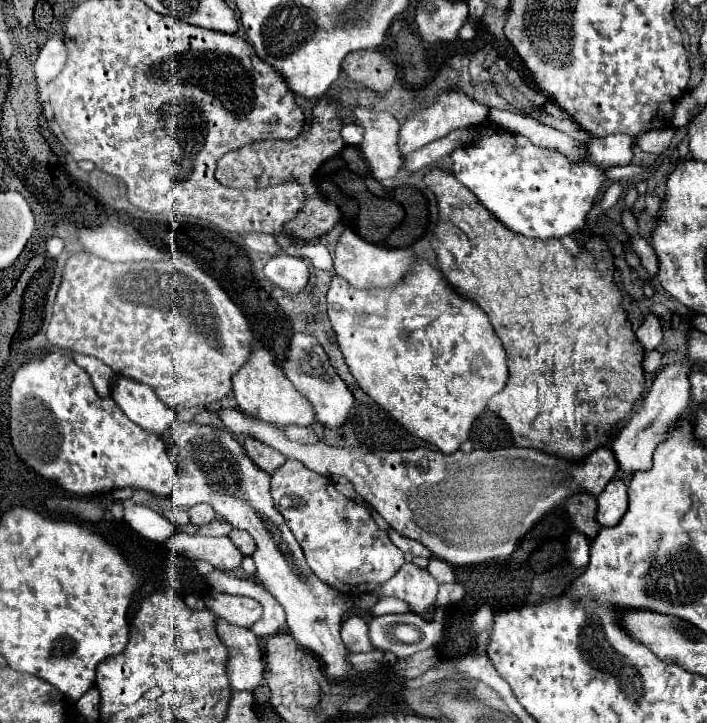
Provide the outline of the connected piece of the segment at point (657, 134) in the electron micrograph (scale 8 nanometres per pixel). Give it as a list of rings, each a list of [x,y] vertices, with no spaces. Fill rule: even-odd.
[[[652,131],[650,135],[640,137],[638,145],[640,145],[640,149],[648,149],[648,153],[654,153],[660,157],[668,149],[672,137],[674,137],[672,131]]]

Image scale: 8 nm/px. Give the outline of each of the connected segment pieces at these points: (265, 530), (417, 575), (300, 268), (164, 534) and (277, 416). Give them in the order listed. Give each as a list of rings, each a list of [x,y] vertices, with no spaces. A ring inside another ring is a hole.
[[[172,423],[170,431],[164,435],[172,459],[176,459],[176,471],[180,485],[167,498],[173,506],[190,509],[198,503],[208,503],[218,517],[228,519],[236,529],[252,533],[256,539],[256,579],[280,601],[288,615],[288,631],[298,645],[312,651],[324,665],[328,677],[350,677],[356,671],[346,663],[346,647],[340,639],[342,615],[352,607],[352,597],[340,595],[336,589],[328,587],[308,567],[304,553],[288,529],[284,517],[276,509],[270,497],[270,475],[262,471],[244,451],[244,447],[234,439],[228,429],[218,429],[210,425],[194,423]]]
[[[404,563],[402,569],[380,587],[380,591],[374,591],[378,599],[392,595],[412,605],[414,613],[424,613],[432,607],[438,593],[438,581],[428,573],[428,569],[416,567],[414,563]]]
[[[278,253],[266,263],[264,275],[286,295],[298,295],[300,291],[304,291],[310,277],[306,261],[286,253]]]
[[[130,499],[124,501],[124,521],[138,531],[142,537],[154,543],[170,543],[176,535],[176,527],[160,513],[152,511],[150,507],[136,505]]]
[[[252,345],[248,361],[232,375],[232,387],[234,387],[234,397],[238,401],[238,407],[254,419],[268,421],[274,425],[296,423],[296,425],[308,427],[314,423],[310,403],[294,389],[290,379],[276,365],[270,351],[264,349],[262,345]]]

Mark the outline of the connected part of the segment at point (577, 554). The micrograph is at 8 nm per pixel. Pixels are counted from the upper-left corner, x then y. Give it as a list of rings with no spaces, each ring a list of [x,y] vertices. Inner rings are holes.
[[[572,533],[568,539],[568,559],[570,565],[576,569],[584,569],[588,565],[588,539],[582,533]]]

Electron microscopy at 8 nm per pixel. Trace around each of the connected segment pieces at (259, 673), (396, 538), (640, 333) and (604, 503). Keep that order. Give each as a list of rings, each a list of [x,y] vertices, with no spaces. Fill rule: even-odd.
[[[216,619],[216,631],[230,651],[228,677],[232,689],[254,691],[264,677],[264,663],[258,637],[250,629],[232,625],[226,619]]]
[[[390,529],[388,535],[390,535],[390,541],[392,541],[400,551],[410,553],[410,555],[420,555],[420,557],[432,557],[430,549],[424,547],[420,541],[412,541],[412,539],[408,539],[408,537],[400,535],[400,533],[396,533],[394,529]]]
[[[646,313],[642,327],[636,331],[636,337],[640,339],[640,343],[644,345],[646,351],[652,351],[660,345],[662,341],[662,325],[656,313]]]
[[[616,477],[598,495],[598,523],[602,523],[602,527],[612,527],[622,519],[628,509],[626,491],[626,483]]]

